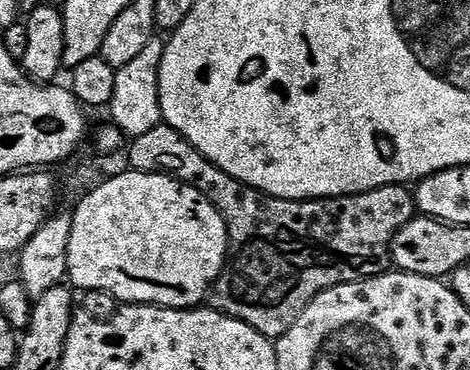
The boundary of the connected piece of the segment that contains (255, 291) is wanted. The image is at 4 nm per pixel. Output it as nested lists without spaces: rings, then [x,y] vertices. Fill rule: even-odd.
[[[160,124],[138,138],[129,146],[129,166],[144,174],[165,174],[178,178],[188,186],[194,186],[223,216],[229,233],[229,257],[227,265],[209,290],[207,306],[220,314],[231,316],[259,332],[264,338],[282,338],[303,316],[307,304],[317,294],[335,288],[344,282],[362,282],[386,273],[390,269],[389,249],[403,224],[418,213],[414,191],[408,185],[384,186],[362,194],[348,194],[342,198],[311,198],[307,202],[283,200],[259,192],[235,176],[227,176],[211,160],[207,160],[175,128]]]

